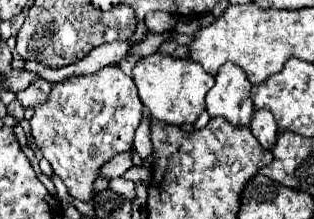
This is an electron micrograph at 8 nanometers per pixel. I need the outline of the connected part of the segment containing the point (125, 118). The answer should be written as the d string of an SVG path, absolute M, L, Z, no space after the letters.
M107 65L93 75L79 75L53 83L49 101L39 105L31 117L31 131L43 157L69 189L69 195L87 202L93 197L93 183L99 167L115 155L133 149L133 137L141 115L143 103L133 79L117 65Z

